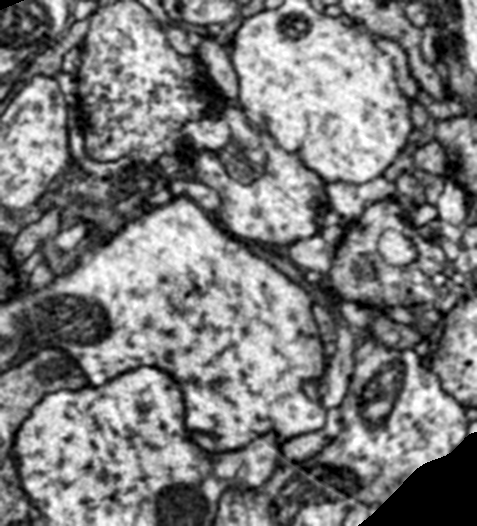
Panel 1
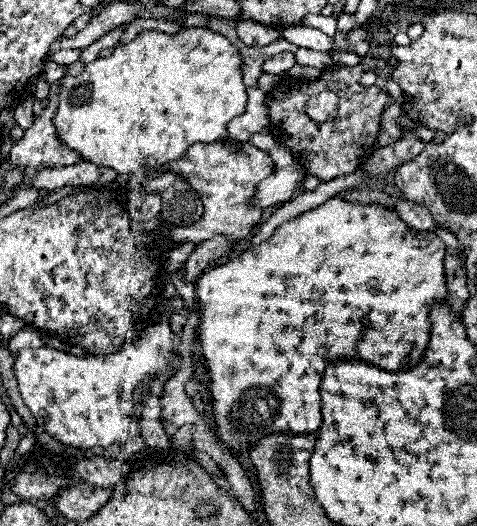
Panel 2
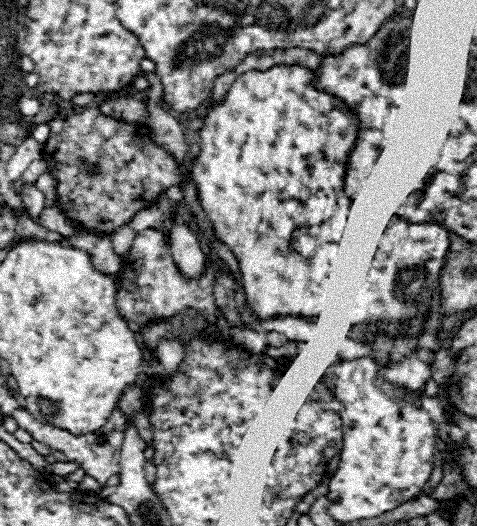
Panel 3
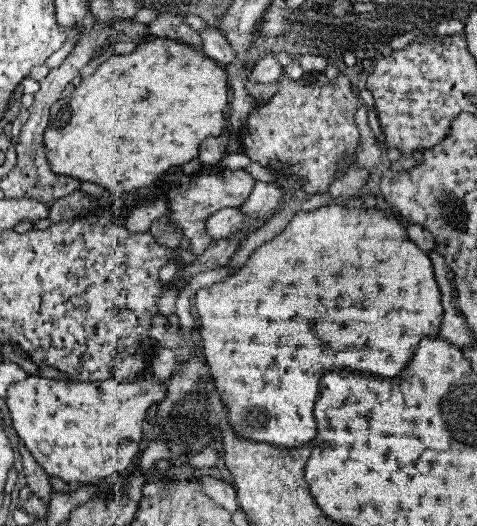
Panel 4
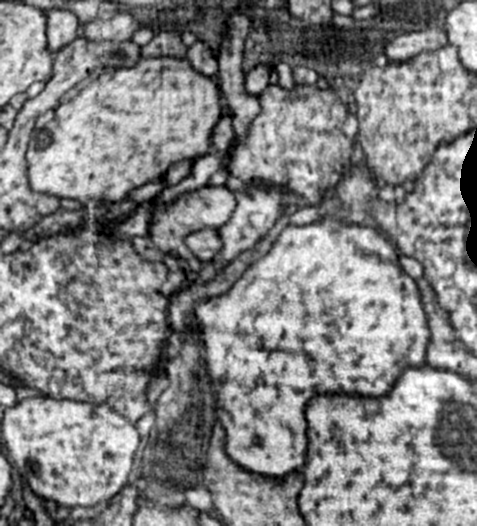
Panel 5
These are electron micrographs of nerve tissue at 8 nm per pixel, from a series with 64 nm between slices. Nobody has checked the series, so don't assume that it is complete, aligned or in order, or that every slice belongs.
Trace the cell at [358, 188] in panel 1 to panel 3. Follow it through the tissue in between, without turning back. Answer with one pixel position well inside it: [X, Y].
[98, 243]

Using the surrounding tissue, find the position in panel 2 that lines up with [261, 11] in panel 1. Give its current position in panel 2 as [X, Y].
[47, 118]

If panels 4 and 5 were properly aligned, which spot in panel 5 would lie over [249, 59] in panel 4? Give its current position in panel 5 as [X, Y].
[235, 75]

